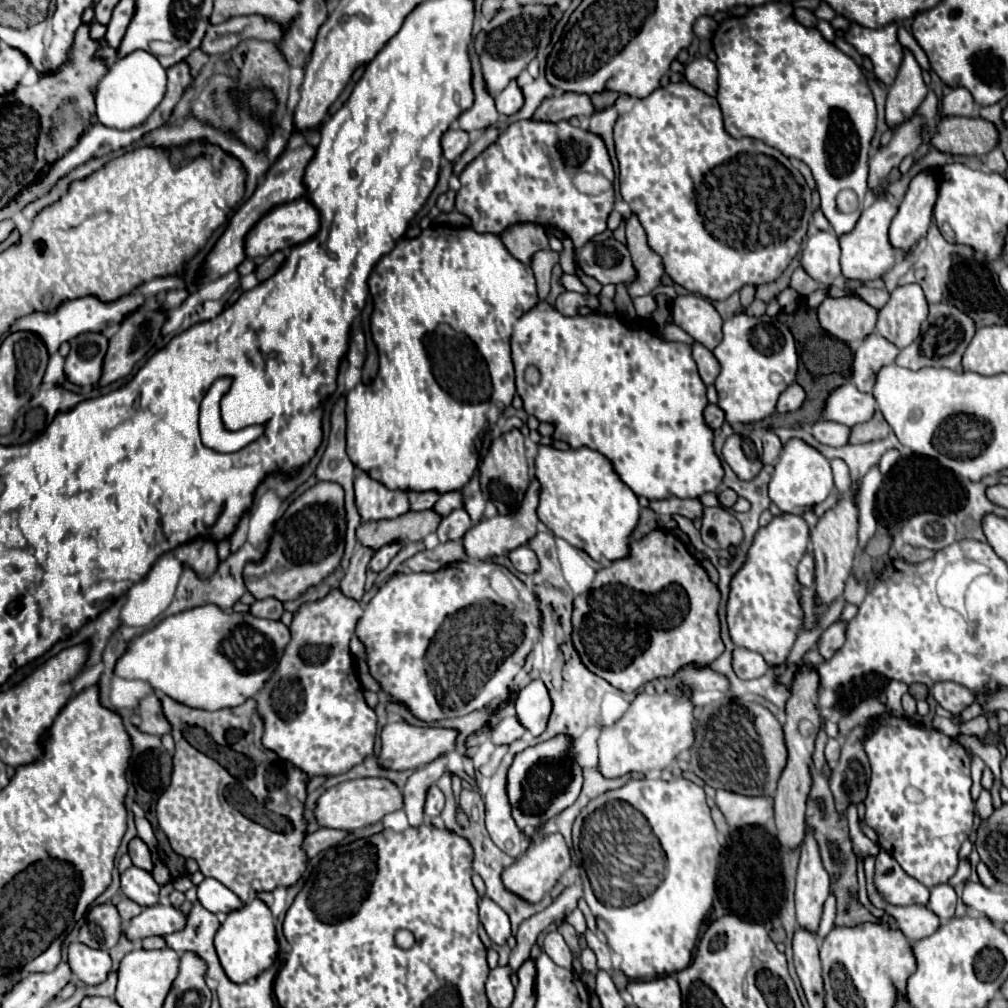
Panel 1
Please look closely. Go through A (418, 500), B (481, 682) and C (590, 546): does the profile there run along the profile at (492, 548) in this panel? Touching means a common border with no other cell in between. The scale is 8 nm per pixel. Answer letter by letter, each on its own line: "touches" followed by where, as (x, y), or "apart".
A: apart
B: touches (479, 561)
C: touches (539, 499)

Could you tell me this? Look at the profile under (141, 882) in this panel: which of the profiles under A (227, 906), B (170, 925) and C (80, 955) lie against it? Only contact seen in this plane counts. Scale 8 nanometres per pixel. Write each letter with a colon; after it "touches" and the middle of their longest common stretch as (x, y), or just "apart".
A: apart
B: touches (152, 905)
C: apart

